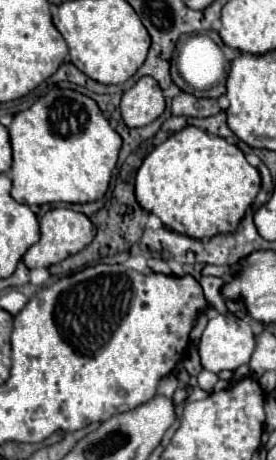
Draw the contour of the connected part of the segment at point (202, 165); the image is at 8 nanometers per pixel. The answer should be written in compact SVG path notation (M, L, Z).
M184 127L182 131L170 135L162 145L158 145L136 171L136 200L146 211L158 215L166 227L176 233L200 239L214 237L216 233L230 233L238 227L246 209L252 205L256 193L260 191L260 173L252 167L244 153L218 135L208 135L198 127Z

